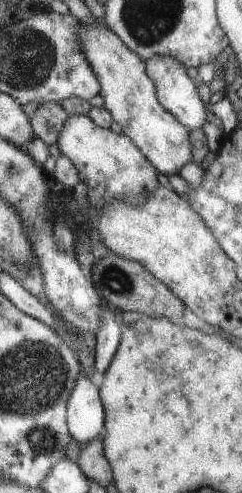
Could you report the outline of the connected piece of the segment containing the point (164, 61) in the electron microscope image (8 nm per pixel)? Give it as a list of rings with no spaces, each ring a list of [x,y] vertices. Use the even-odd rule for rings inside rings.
[[[153,56],[145,62],[146,73],[149,74],[150,80],[157,90],[157,98],[162,108],[166,109],[175,120],[185,128],[195,131],[201,129],[205,124],[205,110],[203,103],[199,99],[197,88],[193,84],[193,79],[187,76],[186,68],[181,66],[179,62],[173,60],[171,56]]]

